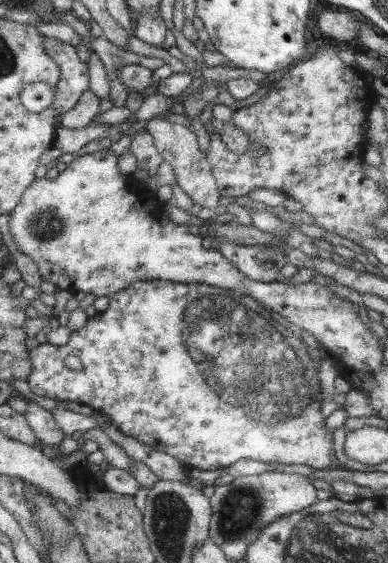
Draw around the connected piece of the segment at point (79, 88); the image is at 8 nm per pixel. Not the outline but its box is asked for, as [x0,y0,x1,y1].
[44,37,89,114]

